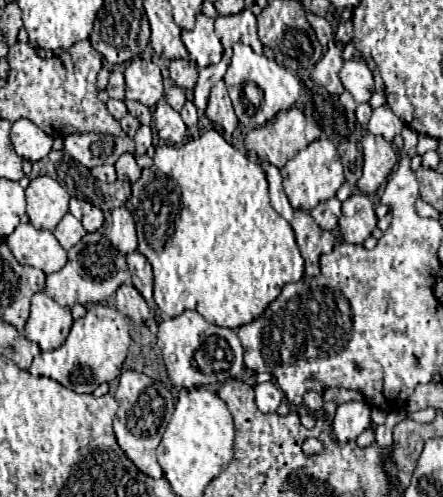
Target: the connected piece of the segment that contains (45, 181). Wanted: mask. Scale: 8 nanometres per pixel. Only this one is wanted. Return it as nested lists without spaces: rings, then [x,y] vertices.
[[[38,176],[30,180],[26,188],[28,218],[38,230],[54,230],[62,216],[68,212],[68,192],[50,176]]]

